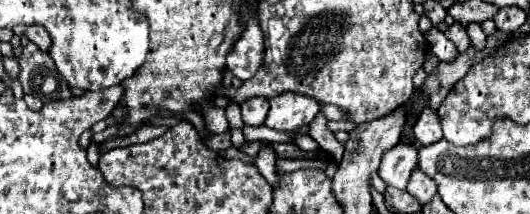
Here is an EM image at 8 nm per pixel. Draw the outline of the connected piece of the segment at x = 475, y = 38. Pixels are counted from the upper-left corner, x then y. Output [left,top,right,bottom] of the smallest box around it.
[468,22,486,48]

